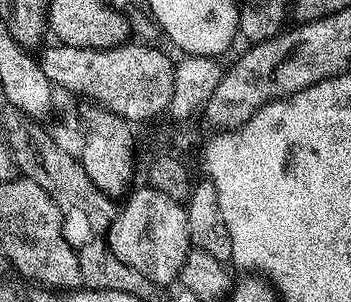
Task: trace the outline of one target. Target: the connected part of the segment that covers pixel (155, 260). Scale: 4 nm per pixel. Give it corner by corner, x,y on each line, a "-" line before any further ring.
150,186
137,188
122,201
121,215
108,232
107,243
111,245
115,256
121,258
121,262
133,266
133,270
145,274
145,278
160,286
174,285
193,247
186,207
178,200
165,198
165,194

